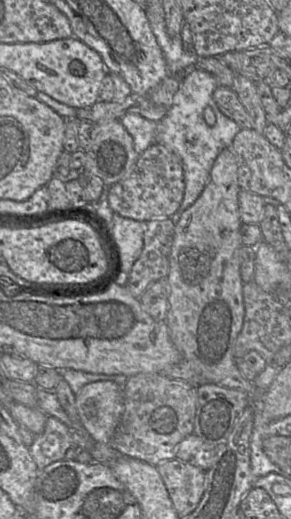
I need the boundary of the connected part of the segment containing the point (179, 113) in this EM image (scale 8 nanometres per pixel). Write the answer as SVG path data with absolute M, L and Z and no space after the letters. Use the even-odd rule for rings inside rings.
M193 68L182 78L172 105L161 120L153 121L132 113L126 113L119 119L132 136L138 154L143 153L152 144L161 144L181 159L185 189L180 207L170 217L174 224L200 196L209 180L215 159L223 149L231 147L235 135L241 130L237 123L226 117L215 104L212 95L218 85L214 75Z

